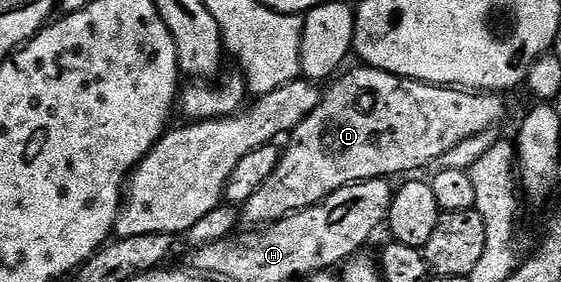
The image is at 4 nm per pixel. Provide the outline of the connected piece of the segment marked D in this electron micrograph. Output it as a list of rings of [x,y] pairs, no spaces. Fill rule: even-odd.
[[[358,65],[355,71],[348,71],[335,78],[329,84],[330,88],[325,88],[316,109],[312,109],[312,113],[300,121],[295,131],[289,132],[290,144],[286,151],[284,147],[279,154],[276,169],[272,169],[264,185],[260,185],[260,189],[256,189],[256,193],[252,193],[252,197],[241,208],[241,218],[245,222],[247,219],[251,228],[258,229],[296,211],[316,207],[332,193],[353,183],[363,183],[369,179],[389,180],[390,175],[406,175],[409,171],[418,171],[428,165],[430,167],[462,141],[484,133],[485,130],[497,128],[498,122],[506,115],[506,103],[502,100],[505,98],[498,93],[435,87],[433,83],[401,79],[399,75],[389,75],[365,65]]]

